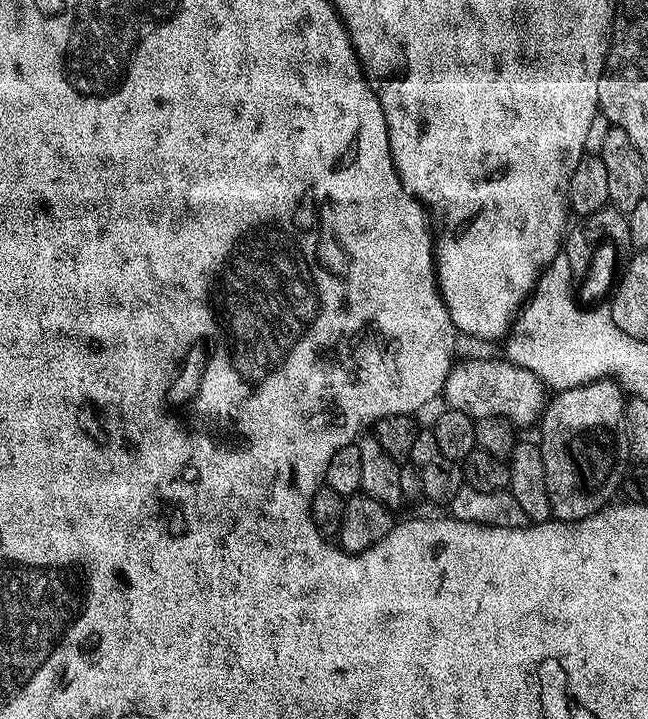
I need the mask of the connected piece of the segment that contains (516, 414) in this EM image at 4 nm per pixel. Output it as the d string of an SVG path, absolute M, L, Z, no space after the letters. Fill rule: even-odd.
M511 359L504 360L464 360L453 363L446 382L442 385L442 400L449 408L462 410L462 414L472 417L473 420L482 418L494 418L501 416L506 418L514 426L520 424L535 425L544 415L546 407L546 385L530 370L526 370L520 364L513 364Z

